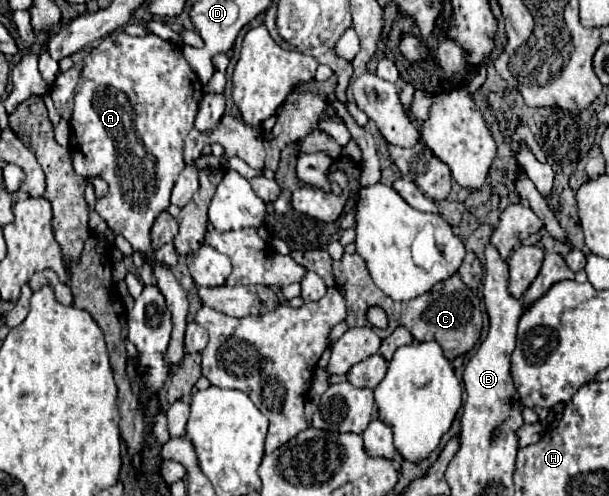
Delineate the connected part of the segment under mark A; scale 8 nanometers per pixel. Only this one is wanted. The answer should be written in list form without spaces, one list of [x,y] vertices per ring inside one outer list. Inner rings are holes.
[[[113,31],[83,61],[81,79],[75,89],[75,109],[69,121],[69,127],[71,127],[69,149],[71,149],[75,173],[79,175],[99,173],[99,177],[107,181],[109,193],[97,201],[95,209],[115,233],[121,233],[131,243],[133,251],[141,253],[145,263],[153,269],[157,287],[167,301],[167,309],[173,319],[173,333],[171,333],[171,341],[165,357],[167,357],[167,365],[171,365],[171,373],[179,369],[185,357],[183,337],[185,337],[185,325],[187,325],[185,317],[187,317],[189,301],[177,277],[161,263],[155,263],[149,229],[157,219],[157,215],[169,207],[171,189],[179,173],[185,169],[185,163],[181,157],[183,139],[193,129],[193,121],[201,99],[203,99],[203,85],[199,77],[193,73],[193,69],[189,67],[189,63],[185,61],[179,45],[163,41],[153,33],[145,37],[129,37],[125,31]]]

